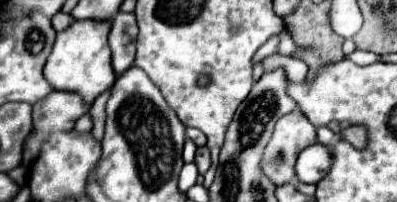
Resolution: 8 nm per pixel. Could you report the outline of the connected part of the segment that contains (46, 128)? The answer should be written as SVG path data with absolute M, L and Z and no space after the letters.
M53 90L47 98L33 106L33 130L35 134L27 140L23 148L23 162L29 166L37 158L37 150L43 140L59 130L73 130L77 118L89 112L89 104L85 104L77 92L59 92Z

